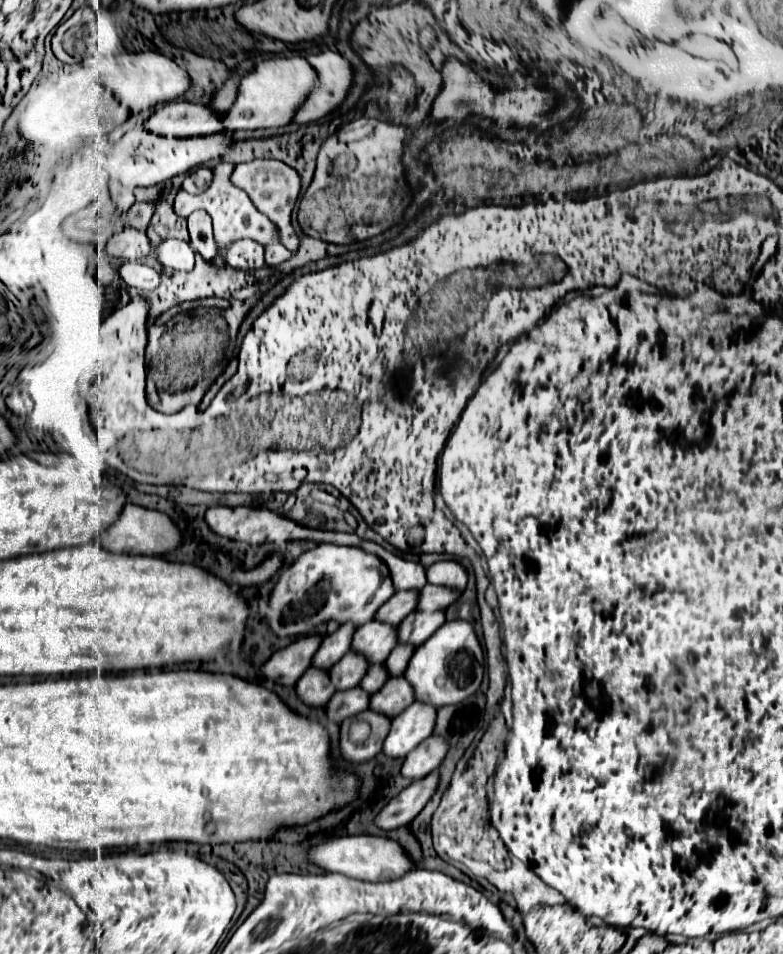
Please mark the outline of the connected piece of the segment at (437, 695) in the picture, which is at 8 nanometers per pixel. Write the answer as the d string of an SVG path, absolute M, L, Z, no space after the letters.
M457 619L447 621L443 627L439 627L435 635L431 635L427 643L423 643L423 647L415 649L405 671L405 679L413 685L415 701L429 703L431 707L439 709L443 705L453 705L473 695L481 685L483 667L483 649L471 623Z

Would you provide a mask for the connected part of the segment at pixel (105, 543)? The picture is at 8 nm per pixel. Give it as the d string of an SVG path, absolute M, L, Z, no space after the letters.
M125 505L119 517L103 531L103 535L97 535L93 539L99 547L111 551L111 553L127 553L127 555L163 555L171 549L175 549L181 541L177 527L173 521L159 511L151 511L139 505Z

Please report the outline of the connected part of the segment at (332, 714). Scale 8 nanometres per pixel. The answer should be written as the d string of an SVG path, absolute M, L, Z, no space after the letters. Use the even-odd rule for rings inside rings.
M353 687L353 689L347 689L347 691L337 691L329 699L325 713L327 713L327 719L331 723L343 723L345 719L365 711L367 703L369 703L369 695L363 693L361 687Z

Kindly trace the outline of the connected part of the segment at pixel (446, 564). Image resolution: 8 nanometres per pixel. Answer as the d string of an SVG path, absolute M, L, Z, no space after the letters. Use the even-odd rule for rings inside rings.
M439 561L427 569L427 583L449 587L453 591L463 591L467 585L467 573L455 561Z

